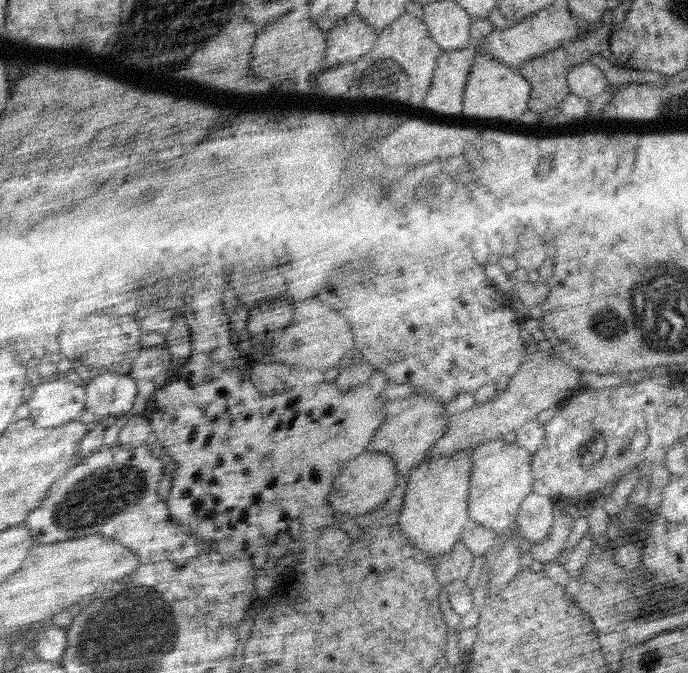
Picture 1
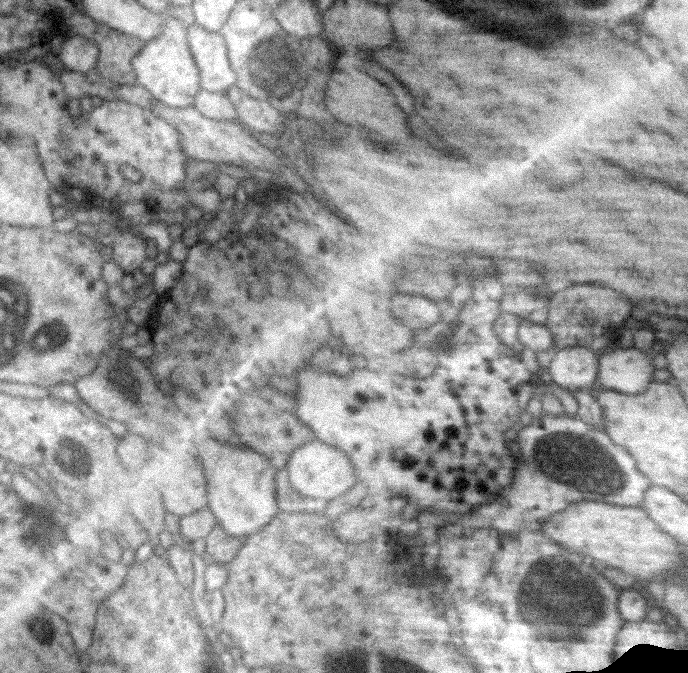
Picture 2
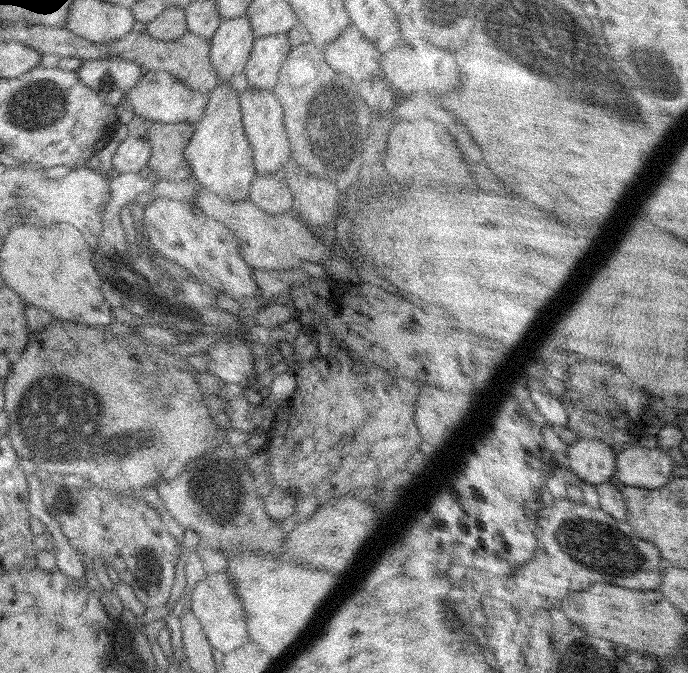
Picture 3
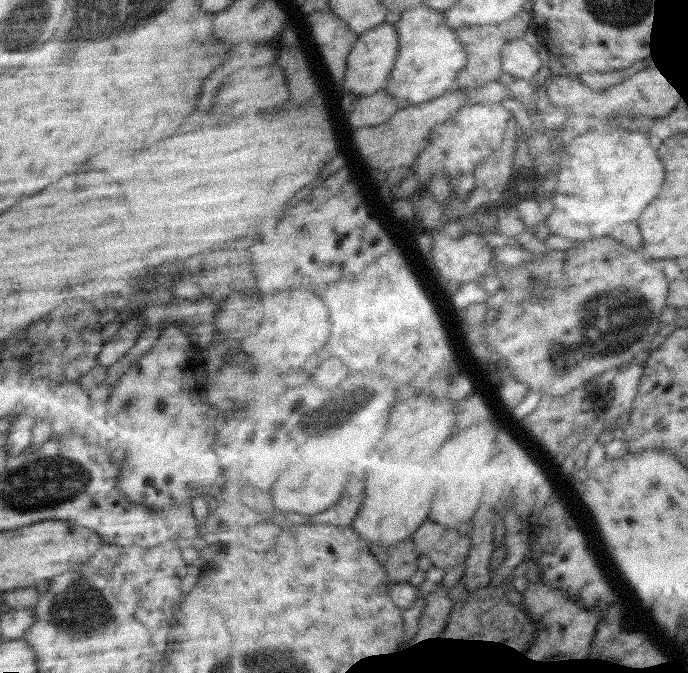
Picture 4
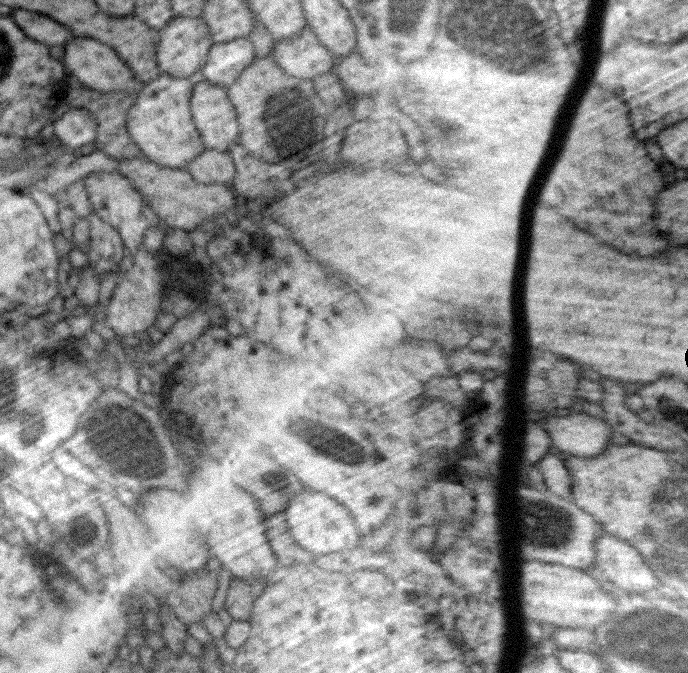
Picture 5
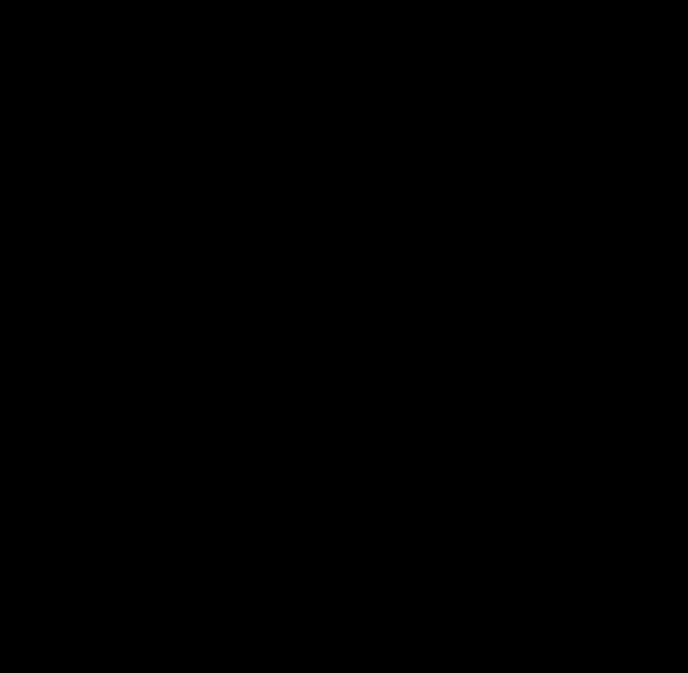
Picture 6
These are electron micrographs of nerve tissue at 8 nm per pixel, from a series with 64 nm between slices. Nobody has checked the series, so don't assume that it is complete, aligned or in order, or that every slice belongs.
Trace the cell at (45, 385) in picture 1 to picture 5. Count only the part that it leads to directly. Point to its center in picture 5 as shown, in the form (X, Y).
(580, 434)

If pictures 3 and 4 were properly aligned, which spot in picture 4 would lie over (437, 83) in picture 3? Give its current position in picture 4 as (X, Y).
(227, 40)

